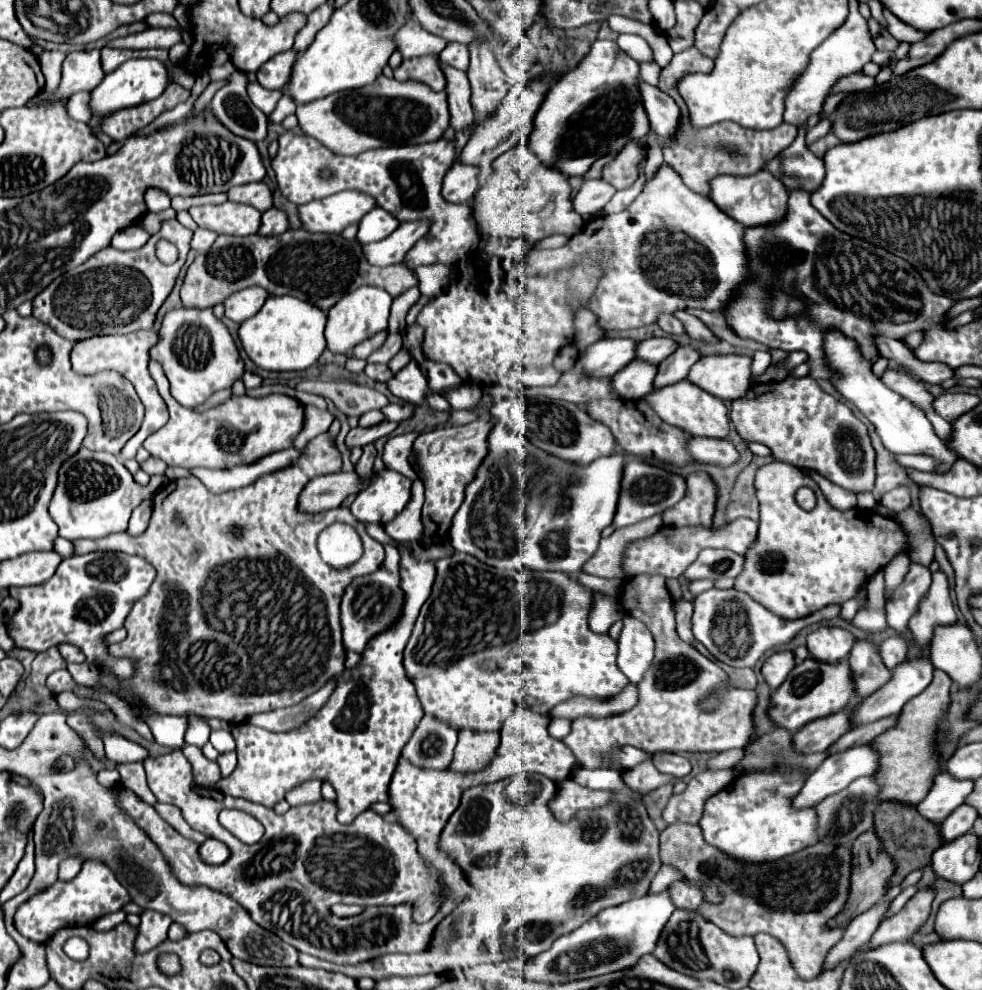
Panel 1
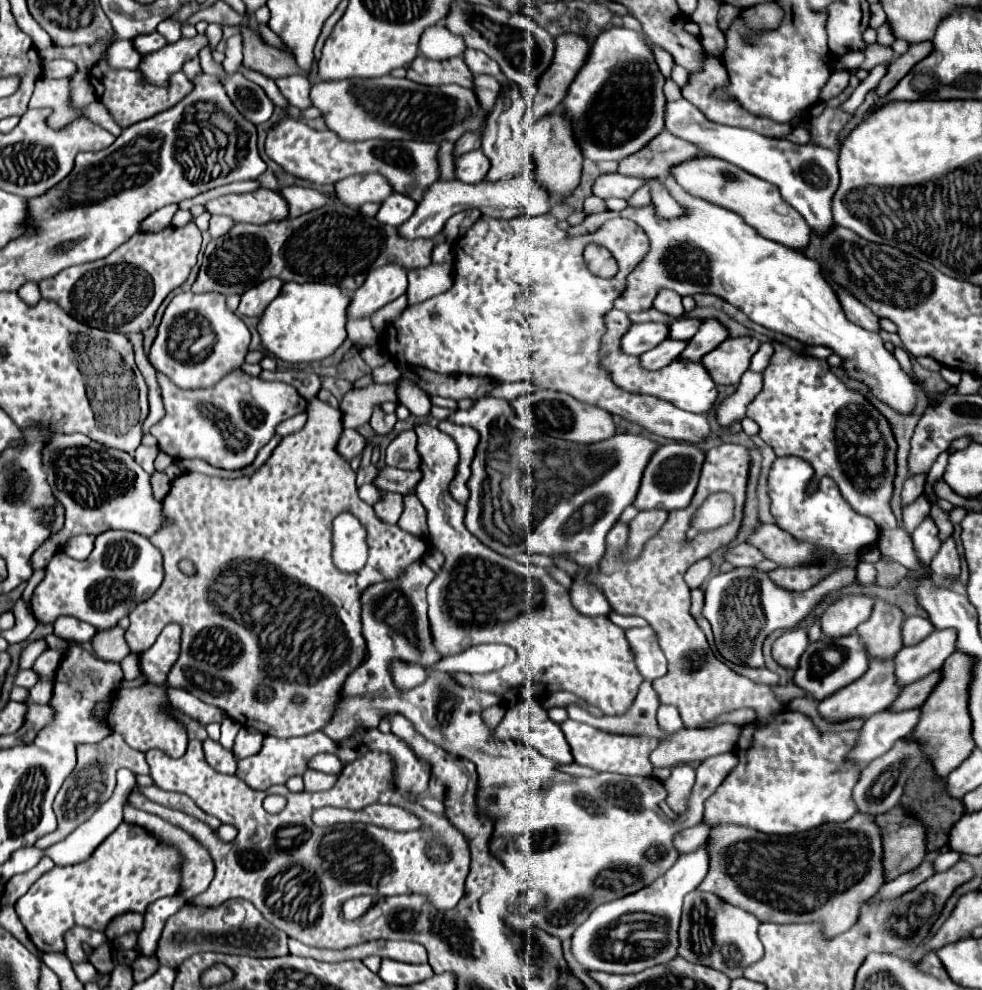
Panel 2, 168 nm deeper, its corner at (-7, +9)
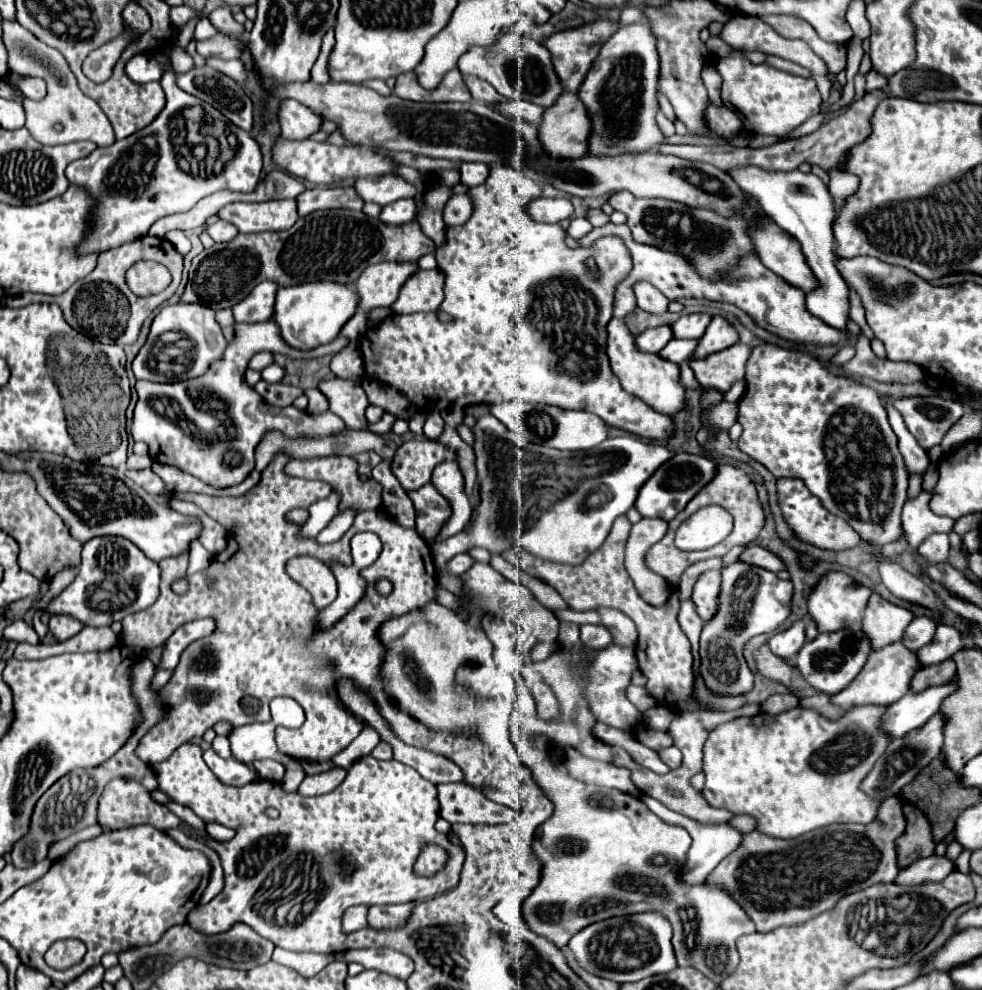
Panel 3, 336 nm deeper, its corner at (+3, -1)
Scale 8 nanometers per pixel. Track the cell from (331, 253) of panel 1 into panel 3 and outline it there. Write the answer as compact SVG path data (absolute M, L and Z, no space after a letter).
M313 211L313 215L297 219L297 223L285 231L239 233L229 243L215 243L203 249L191 263L189 283L181 301L209 305L215 307L215 311L227 309L245 299L261 281L273 281L279 287L313 281L333 281L353 287L367 265L383 261L417 263L429 251L435 251L435 245L423 235L417 221L389 227L361 211Z

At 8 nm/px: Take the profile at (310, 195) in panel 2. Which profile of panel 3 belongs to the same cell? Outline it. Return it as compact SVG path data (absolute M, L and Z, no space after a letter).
M339 187L339 189L311 189L311 191L303 191L297 197L297 211L299 217L305 217L313 211L319 209L353 209L353 211L361 211L363 201L357 199L357 193L353 191L353 187Z

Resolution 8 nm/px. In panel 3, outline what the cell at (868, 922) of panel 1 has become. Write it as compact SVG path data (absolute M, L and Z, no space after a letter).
M925 857L917 863L913 863L911 867L905 867L899 871L895 883L897 885L921 885L921 883L937 883L939 879L945 879L951 871L955 869L955 865L947 859L947 857Z

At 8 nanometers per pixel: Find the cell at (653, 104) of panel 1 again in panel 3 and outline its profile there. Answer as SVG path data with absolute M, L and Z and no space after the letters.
M757 165L737 167L727 171L737 185L751 195L759 207L777 223L783 231L793 235L801 247L803 255L807 259L807 265L811 267L819 287L815 287L809 295L806 295L806 307L809 313L817 315L821 321L829 323L835 329L845 331L849 321L849 289L841 275L835 269L835 249L833 249L833 231L831 221L835 217L835 203L829 187L813 173L803 173L799 169L795 171L767 171Z

